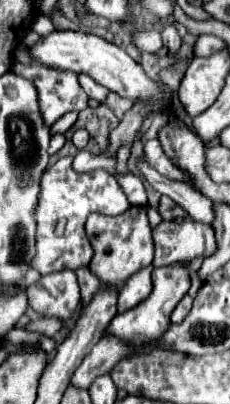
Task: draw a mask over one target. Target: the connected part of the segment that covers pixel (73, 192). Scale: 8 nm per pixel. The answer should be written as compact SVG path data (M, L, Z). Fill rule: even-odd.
M62 157L54 165L50 165L42 177L40 189L40 207L36 211L38 233L36 233L36 261L32 267L40 271L40 275L56 273L62 269L76 270L88 265L92 257L92 247L84 237L84 221L88 213L104 213L104 215L120 215L130 205L120 189L118 181L104 173L76 173L72 169L74 157Z

